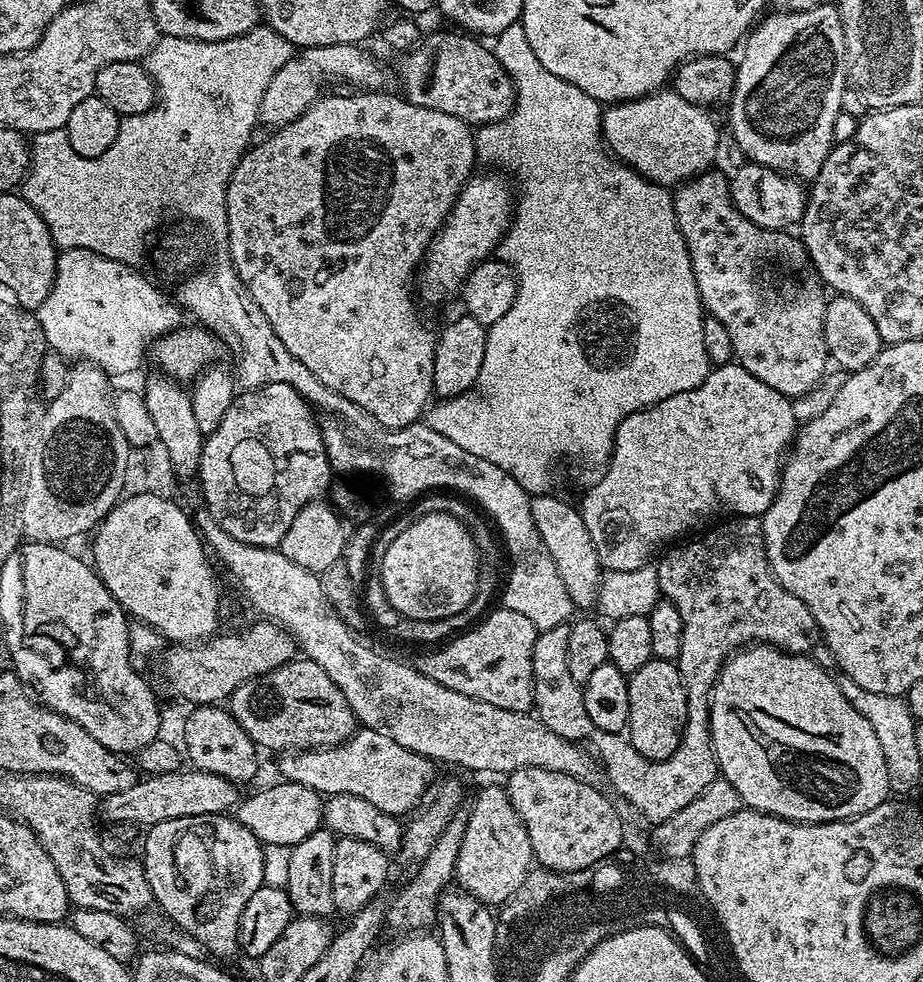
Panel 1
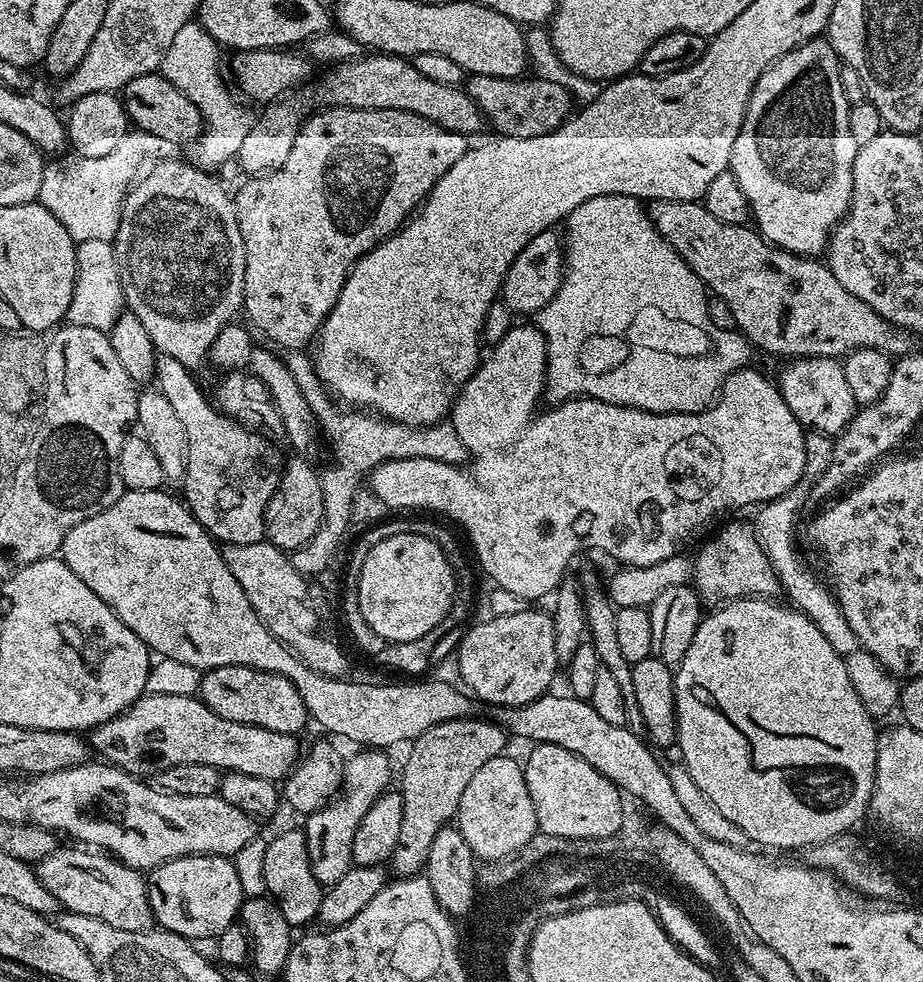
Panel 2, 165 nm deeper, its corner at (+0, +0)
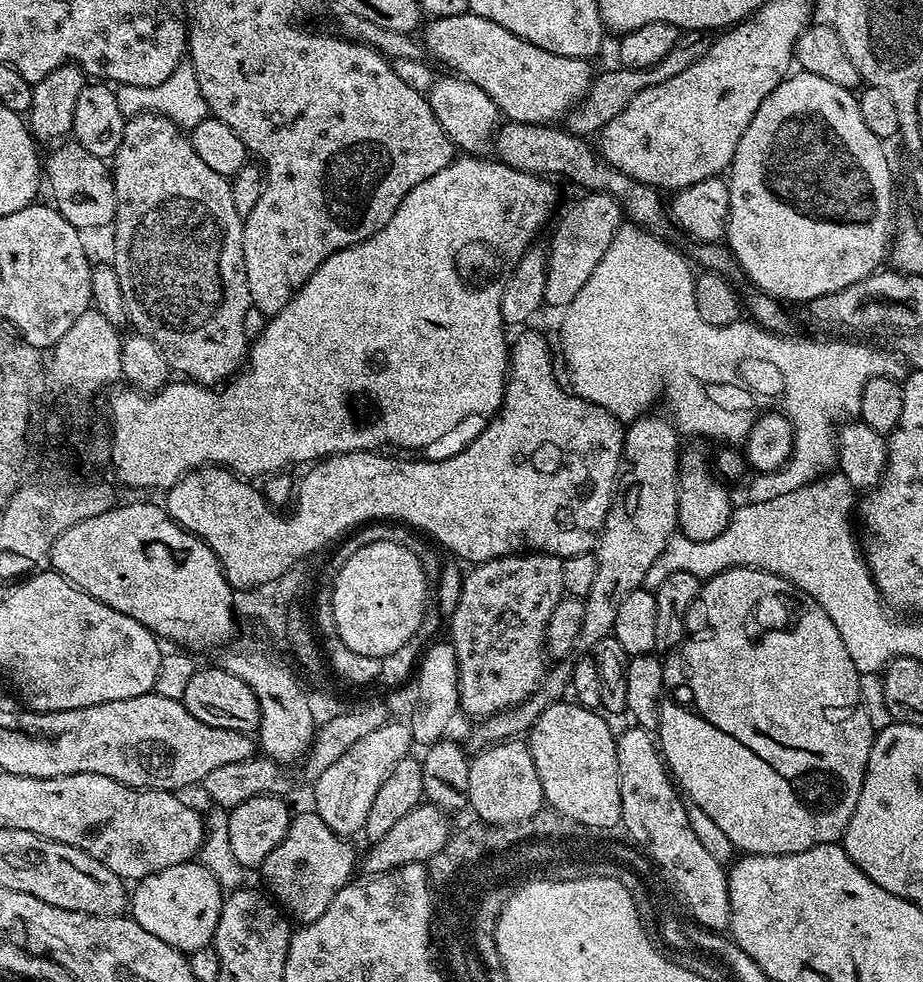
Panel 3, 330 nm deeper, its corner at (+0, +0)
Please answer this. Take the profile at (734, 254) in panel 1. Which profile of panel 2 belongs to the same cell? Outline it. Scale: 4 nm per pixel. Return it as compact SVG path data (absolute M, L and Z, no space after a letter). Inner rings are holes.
M801 356L787 361L780 372L778 387L790 414L798 418L805 429L820 432L824 436L837 437L858 411L854 394L846 383L844 365L835 356Z

